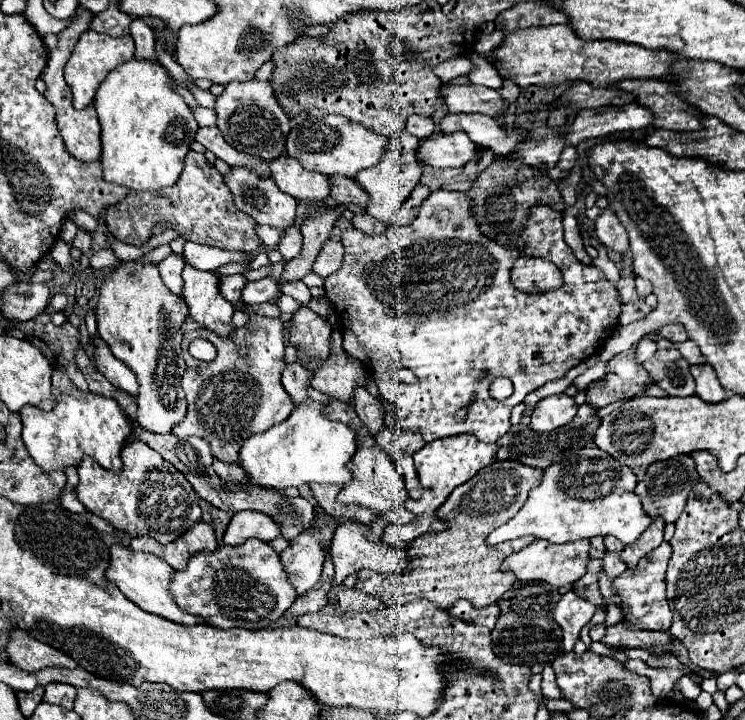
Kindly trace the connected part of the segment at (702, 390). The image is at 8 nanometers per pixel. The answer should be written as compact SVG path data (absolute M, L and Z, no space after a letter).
M705 364L705 366L691 366L693 378L697 382L697 396L709 404L717 404L721 400L727 398L727 392L723 390L723 386L717 380L717 372Z

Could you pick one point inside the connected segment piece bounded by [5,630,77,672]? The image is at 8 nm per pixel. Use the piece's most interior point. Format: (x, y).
(28, 654)

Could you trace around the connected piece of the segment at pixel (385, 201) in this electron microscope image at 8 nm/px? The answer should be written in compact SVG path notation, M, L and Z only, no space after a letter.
M405 130L395 132L389 138L387 150L381 156L381 160L371 166L365 168L363 172L359 172L355 176L355 180L367 190L367 194L371 196L371 204L367 206L367 212L377 218L379 222L383 222L387 228L393 224L393 216L397 214L397 210L401 208L401 204L409 198L409 194L413 192L413 188L419 184L421 178L421 164L415 158L415 146L419 144L419 140L415 136L409 136Z

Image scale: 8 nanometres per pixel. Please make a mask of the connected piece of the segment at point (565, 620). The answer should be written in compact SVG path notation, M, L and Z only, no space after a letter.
M567 592L561 596L553 610L553 620L563 630L563 644L565 652L573 650L573 644L579 640L581 628L593 618L595 606L583 598L579 598L575 592Z

